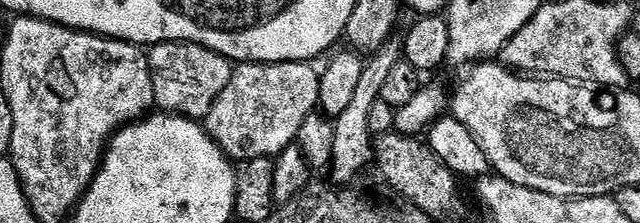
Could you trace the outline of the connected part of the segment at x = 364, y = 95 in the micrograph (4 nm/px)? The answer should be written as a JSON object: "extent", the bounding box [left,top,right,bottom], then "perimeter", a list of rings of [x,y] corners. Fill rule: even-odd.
{"extent":[330,37,403,187],"perimeter":[[[394,37],[385,43],[385,47],[372,54],[362,71],[360,86],[356,88],[353,101],[348,109],[335,122],[336,142],[333,143],[333,159],[330,167],[330,176],[333,175],[336,186],[345,187],[352,181],[369,163],[374,160],[374,140],[369,129],[369,116],[373,105],[381,99],[381,90],[385,87],[386,78],[393,71],[393,67],[403,59],[403,43],[400,38]]]}

